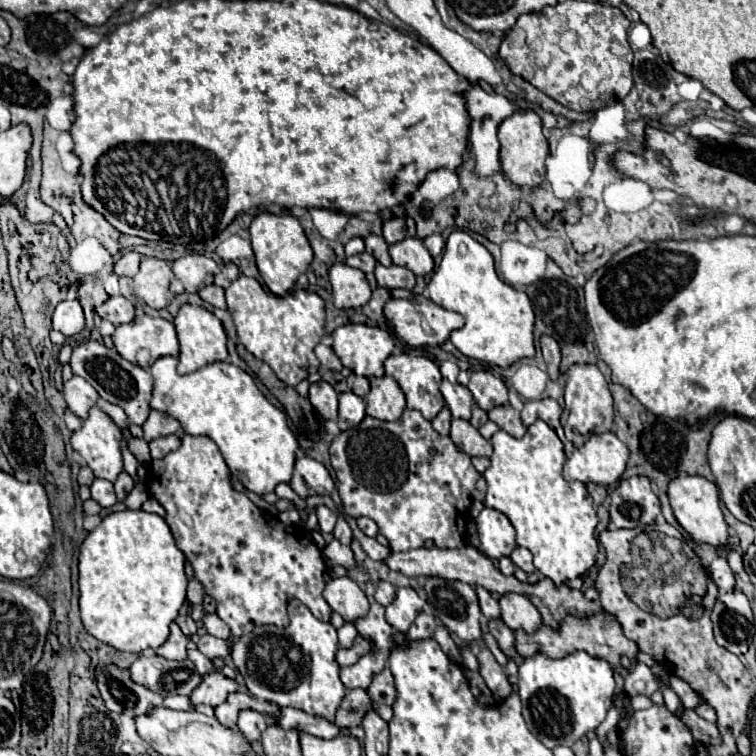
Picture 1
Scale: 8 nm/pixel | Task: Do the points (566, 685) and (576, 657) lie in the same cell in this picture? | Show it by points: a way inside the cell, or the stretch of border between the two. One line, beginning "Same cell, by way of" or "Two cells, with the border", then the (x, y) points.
Same cell, by way of (569, 671)

